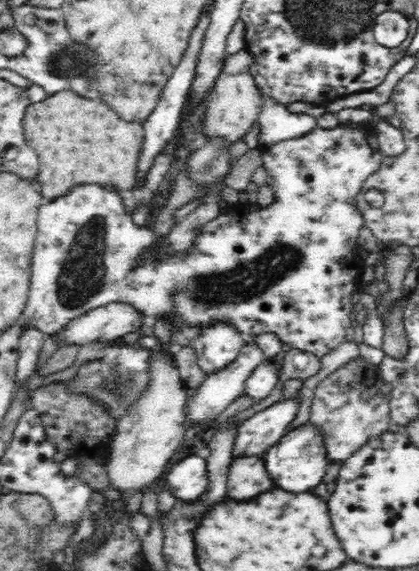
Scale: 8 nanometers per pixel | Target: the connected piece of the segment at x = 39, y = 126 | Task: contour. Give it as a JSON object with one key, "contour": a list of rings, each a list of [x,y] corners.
{"contour":[[[61,89],[47,94],[43,100],[29,101],[23,112],[21,126],[28,145],[37,153],[36,179],[41,184],[40,190],[45,200],[52,199],[69,190],[71,186],[83,182],[116,184],[123,192],[129,192],[133,188],[136,156],[144,137],[144,128],[141,122],[124,120],[120,113],[105,100],[89,100],[77,96],[73,91]]]}

